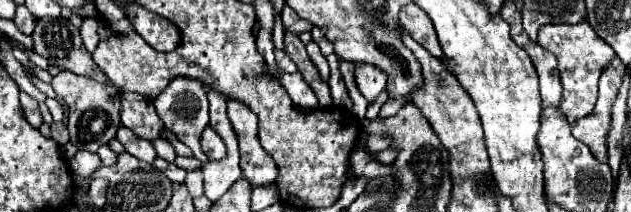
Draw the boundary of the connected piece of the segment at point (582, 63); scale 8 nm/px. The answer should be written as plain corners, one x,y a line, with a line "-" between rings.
587,20
579,22
577,26
569,24
549,24
547,28
539,30
537,38
539,46
553,52
557,56
559,72
561,72
561,84
563,84
563,100
559,104
559,110
567,116
569,124
575,124
575,120
587,116
591,108
595,106
595,96
597,96
597,80
601,76
603,66
611,62
615,52
591,32
591,26

